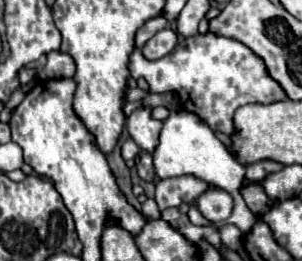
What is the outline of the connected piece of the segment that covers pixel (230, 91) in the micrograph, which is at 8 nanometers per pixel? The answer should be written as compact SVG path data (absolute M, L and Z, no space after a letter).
M212 33L188 37L178 43L172 53L156 61L146 59L138 49L134 49L130 53L128 67L130 75L134 79L144 77L154 93L176 93L186 111L196 113L208 123L210 129L226 135L234 129L232 115L238 107L246 103L274 103L286 99L286 95L282 95L282 87L278 87L278 83L266 75L262 59L258 59L246 45Z

